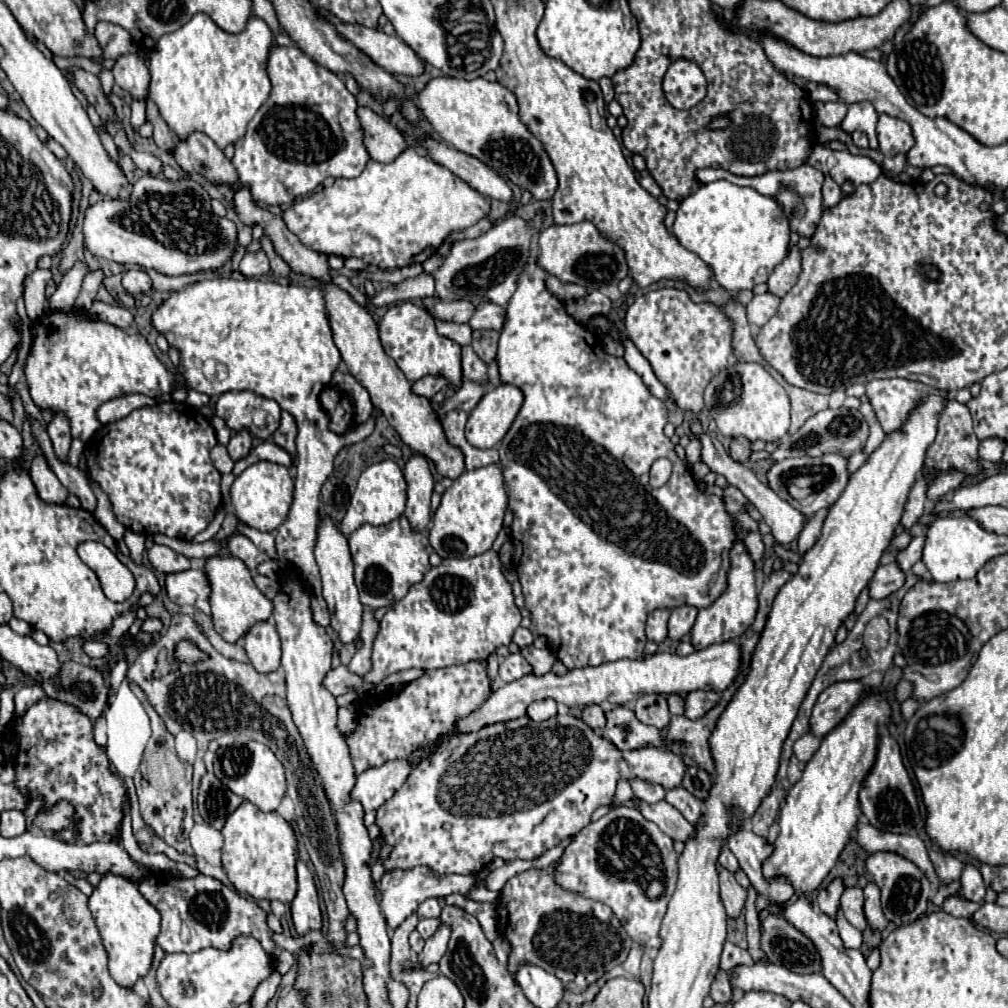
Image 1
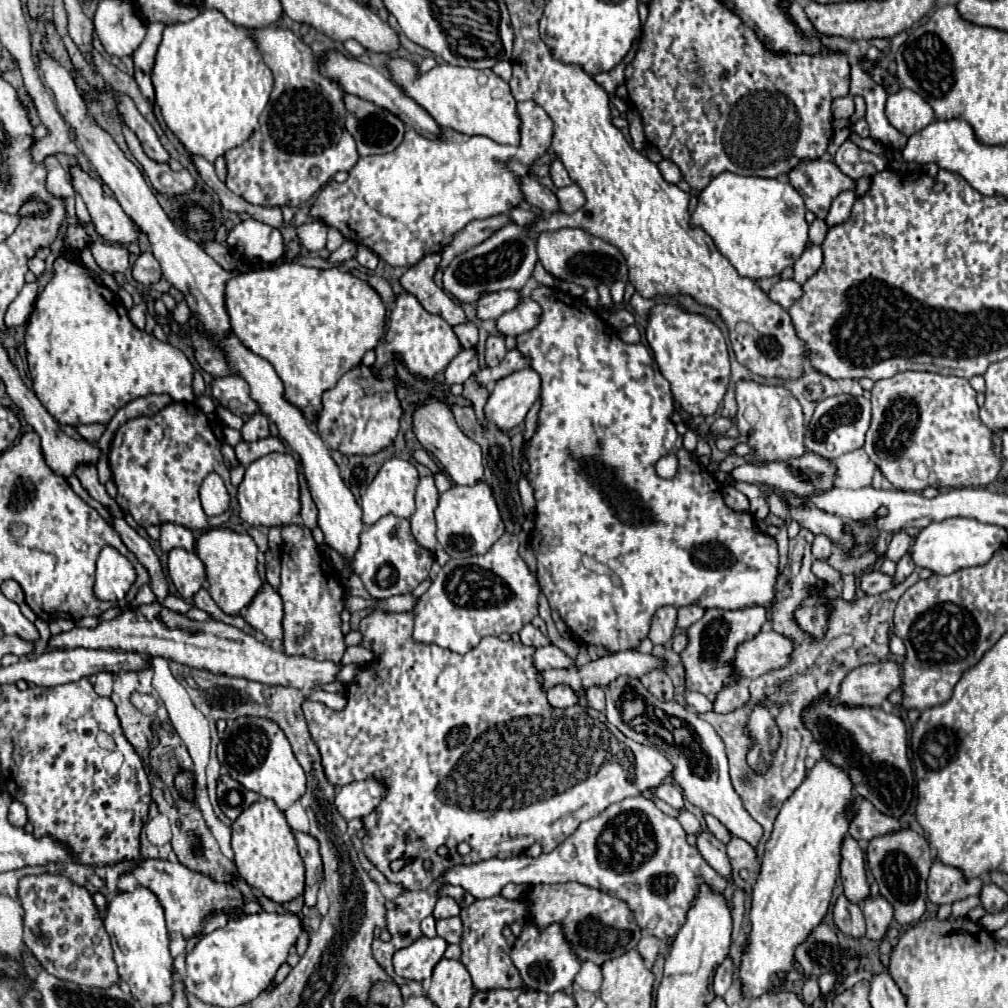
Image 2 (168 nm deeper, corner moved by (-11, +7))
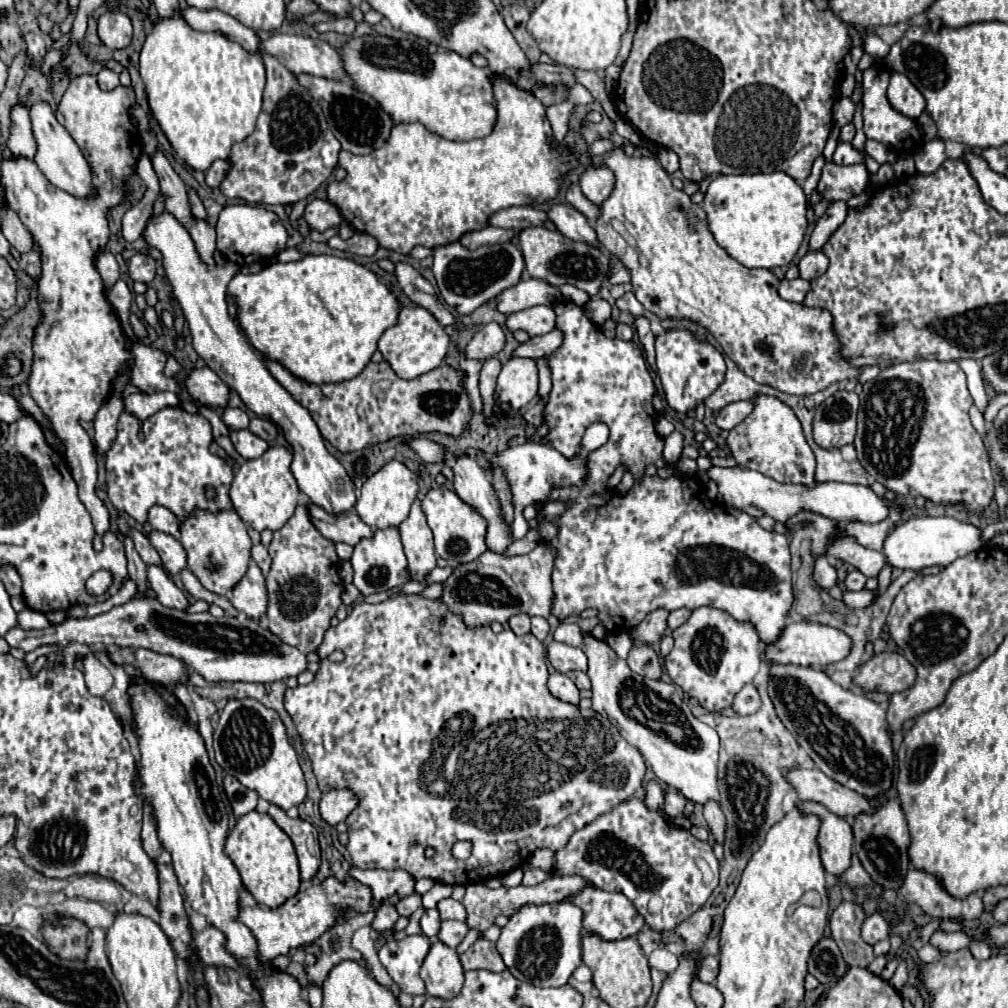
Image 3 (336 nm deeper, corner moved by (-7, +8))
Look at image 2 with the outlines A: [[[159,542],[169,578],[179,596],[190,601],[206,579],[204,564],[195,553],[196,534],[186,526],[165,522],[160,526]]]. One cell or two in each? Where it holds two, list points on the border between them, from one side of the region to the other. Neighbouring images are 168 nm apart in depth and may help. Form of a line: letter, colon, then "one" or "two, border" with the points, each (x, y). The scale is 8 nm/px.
A: two, border (194, 551), (172, 547), (164, 554)

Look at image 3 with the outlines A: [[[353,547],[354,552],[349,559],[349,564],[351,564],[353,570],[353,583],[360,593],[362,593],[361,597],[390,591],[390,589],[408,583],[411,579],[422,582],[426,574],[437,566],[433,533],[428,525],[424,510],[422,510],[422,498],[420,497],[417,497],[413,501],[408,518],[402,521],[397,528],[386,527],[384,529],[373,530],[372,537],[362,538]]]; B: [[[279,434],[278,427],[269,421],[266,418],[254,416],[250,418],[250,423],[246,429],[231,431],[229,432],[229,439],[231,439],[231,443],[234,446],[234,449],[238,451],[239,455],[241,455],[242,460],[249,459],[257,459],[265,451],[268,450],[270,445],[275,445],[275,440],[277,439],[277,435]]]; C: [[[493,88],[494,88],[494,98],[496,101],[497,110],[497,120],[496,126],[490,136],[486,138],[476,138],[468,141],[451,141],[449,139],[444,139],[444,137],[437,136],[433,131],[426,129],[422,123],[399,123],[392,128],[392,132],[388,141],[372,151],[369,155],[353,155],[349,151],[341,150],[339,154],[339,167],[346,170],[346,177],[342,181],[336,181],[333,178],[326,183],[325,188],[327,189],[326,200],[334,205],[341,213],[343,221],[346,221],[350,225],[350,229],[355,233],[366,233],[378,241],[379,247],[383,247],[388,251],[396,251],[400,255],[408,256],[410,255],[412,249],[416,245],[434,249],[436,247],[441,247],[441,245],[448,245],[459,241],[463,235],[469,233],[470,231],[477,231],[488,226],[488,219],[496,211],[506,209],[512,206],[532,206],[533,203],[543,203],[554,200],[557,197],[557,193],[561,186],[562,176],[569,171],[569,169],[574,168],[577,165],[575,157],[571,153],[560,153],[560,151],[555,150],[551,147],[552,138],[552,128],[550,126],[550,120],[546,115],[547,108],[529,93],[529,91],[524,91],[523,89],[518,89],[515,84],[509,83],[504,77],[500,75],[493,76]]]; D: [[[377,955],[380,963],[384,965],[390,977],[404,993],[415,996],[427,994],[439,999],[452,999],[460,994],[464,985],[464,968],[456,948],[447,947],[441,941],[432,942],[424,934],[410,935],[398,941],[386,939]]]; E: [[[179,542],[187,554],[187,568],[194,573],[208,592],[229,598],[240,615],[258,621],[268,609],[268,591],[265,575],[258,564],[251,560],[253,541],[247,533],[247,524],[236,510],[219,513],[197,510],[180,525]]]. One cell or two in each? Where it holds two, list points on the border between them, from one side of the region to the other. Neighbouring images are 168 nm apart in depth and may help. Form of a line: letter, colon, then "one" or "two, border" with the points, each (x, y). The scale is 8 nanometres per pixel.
A: two, border (397, 528), (403, 553), (411, 578)
B: two, border (247, 427), (254, 434), (263, 438), (269, 445)
C: one
D: two, border (432, 942), (418, 971), (427, 993)
E: two, border (251, 560), (244, 574), (231, 590), (229, 598)

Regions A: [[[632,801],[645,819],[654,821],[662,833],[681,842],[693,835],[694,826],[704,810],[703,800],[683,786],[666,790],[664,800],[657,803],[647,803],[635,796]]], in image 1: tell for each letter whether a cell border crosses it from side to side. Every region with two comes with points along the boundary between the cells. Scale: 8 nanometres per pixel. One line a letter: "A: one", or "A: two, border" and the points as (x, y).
A: two, border (664, 800), (672, 804), (693, 826)

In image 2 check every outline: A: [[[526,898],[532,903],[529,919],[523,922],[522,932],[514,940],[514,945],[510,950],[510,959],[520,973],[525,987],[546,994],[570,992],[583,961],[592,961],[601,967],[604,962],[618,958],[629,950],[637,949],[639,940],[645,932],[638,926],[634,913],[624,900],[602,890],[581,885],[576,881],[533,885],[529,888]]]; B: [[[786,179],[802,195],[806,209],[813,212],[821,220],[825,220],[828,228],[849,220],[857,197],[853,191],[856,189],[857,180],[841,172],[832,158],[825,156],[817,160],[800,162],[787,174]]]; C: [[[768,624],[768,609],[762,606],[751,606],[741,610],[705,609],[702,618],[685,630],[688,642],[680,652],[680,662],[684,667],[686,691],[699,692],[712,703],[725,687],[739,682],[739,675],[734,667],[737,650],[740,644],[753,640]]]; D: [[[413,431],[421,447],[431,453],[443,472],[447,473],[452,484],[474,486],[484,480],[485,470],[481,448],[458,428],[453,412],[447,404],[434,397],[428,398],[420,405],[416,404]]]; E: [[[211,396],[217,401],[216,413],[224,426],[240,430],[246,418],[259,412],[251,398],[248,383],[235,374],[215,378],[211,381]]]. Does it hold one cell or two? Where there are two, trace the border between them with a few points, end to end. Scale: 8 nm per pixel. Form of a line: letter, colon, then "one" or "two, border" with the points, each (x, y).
A: two, border (529, 919), (541, 928), (553, 922), (559, 923), (572, 951), (582, 961)
B: two, border (852, 191), (849, 189), (842, 191), (831, 202), (825, 219)
C: one
D: one
E: two, border (218, 405), (222, 405), (243, 417)

